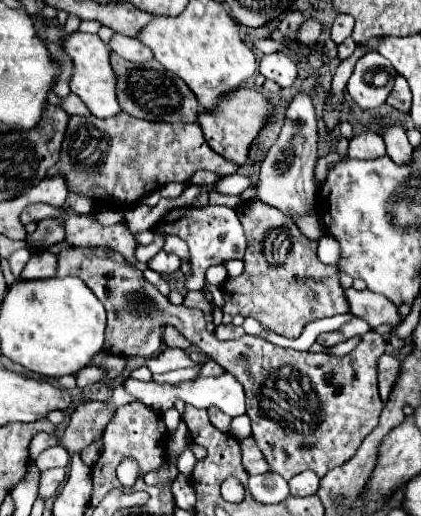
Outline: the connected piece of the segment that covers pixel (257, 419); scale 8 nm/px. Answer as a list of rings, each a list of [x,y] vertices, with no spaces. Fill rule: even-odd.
[[[63,248],[57,254],[57,278],[77,276],[87,288],[103,302],[107,310],[107,330],[105,330],[105,352],[115,356],[151,356],[159,352],[159,336],[165,326],[175,326],[191,344],[195,344],[203,354],[213,358],[217,364],[225,368],[225,372],[233,374],[245,388],[247,396],[247,416],[253,424],[253,438],[263,452],[265,460],[273,468],[273,472],[281,474],[285,480],[297,476],[303,470],[313,470],[319,478],[323,478],[331,468],[345,464],[351,460],[361,446],[363,438],[373,432],[379,424],[379,416],[383,410],[383,402],[377,392],[377,362],[385,354],[385,340],[377,332],[369,330],[361,336],[361,342],[343,358],[319,352],[299,352],[285,350],[273,346],[267,340],[253,338],[249,334],[221,342],[213,334],[205,330],[205,316],[201,310],[173,306],[167,296],[157,292],[153,284],[149,284],[139,268],[129,264],[121,254],[109,248]]]

